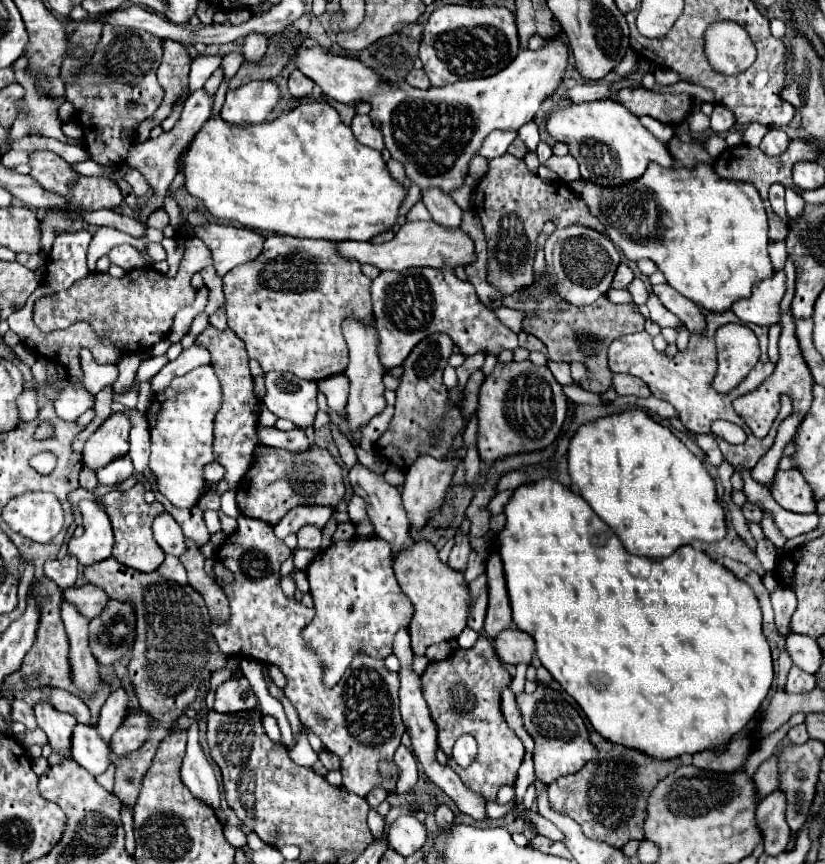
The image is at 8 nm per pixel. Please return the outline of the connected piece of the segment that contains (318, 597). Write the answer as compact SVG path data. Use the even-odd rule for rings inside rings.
M377 535L369 539L351 539L351 541L337 541L329 545L327 549L319 551L311 565L305 571L311 595L315 599L315 617L313 621L303 629L301 635L309 647L315 651L315 655L325 665L325 685L333 687L349 668L357 653L363 651L369 657L375 659L387 659L393 653L393 637L395 633L405 627L413 617L413 605L409 603L409 597L401 591L393 567L391 567L391 547Z

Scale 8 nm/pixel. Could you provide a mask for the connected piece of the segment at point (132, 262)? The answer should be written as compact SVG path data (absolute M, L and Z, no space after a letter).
M117 245L117 247L113 247L109 251L109 259L111 259L111 263L123 267L125 271L145 267L145 263L141 259L141 253L135 247L131 247L131 245Z

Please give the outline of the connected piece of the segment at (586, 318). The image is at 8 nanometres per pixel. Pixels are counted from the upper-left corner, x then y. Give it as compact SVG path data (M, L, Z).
M517 295L505 297L505 305L511 309L525 311L529 317L523 321L523 331L541 339L549 349L551 361L581 361L587 367L587 377L579 381L579 385L591 393L603 395L611 387L613 375L609 375L607 367L607 349L613 339L619 339L629 333L637 333L643 329L645 319L637 311L637 305L615 305L607 299L607 295L597 299L597 305L587 307L573 307L563 299L549 295L541 297L539 301L533 299L517 299Z

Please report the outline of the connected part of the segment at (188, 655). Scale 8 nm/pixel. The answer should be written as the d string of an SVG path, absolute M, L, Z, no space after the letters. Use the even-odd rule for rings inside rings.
M113 557L85 567L83 575L89 583L105 589L111 599L131 603L137 617L129 677L139 697L141 709L153 719L157 737L149 737L135 753L127 757L111 755L117 779L115 795L125 807L133 807L141 789L141 779L153 763L157 745L163 741L177 717L181 717L181 713L195 701L205 679L227 665L227 657L219 651L209 629L209 613L201 593L197 593L191 585L179 585L171 579L161 579L157 573L133 571L131 567L117 563Z

